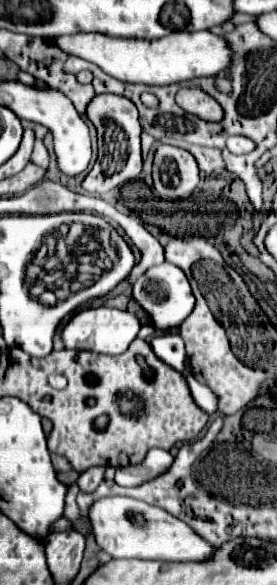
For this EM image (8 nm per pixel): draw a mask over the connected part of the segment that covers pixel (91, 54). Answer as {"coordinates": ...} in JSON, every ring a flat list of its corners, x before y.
{"coordinates":[[175,32,159,40,115,40,113,36,103,34,75,34,59,36,53,40,57,48,79,56,87,62,97,64,105,74,119,78,123,82,139,84,175,84,183,80,193,80,201,76,217,76,227,70,231,62,231,48,221,36,211,32]]}

